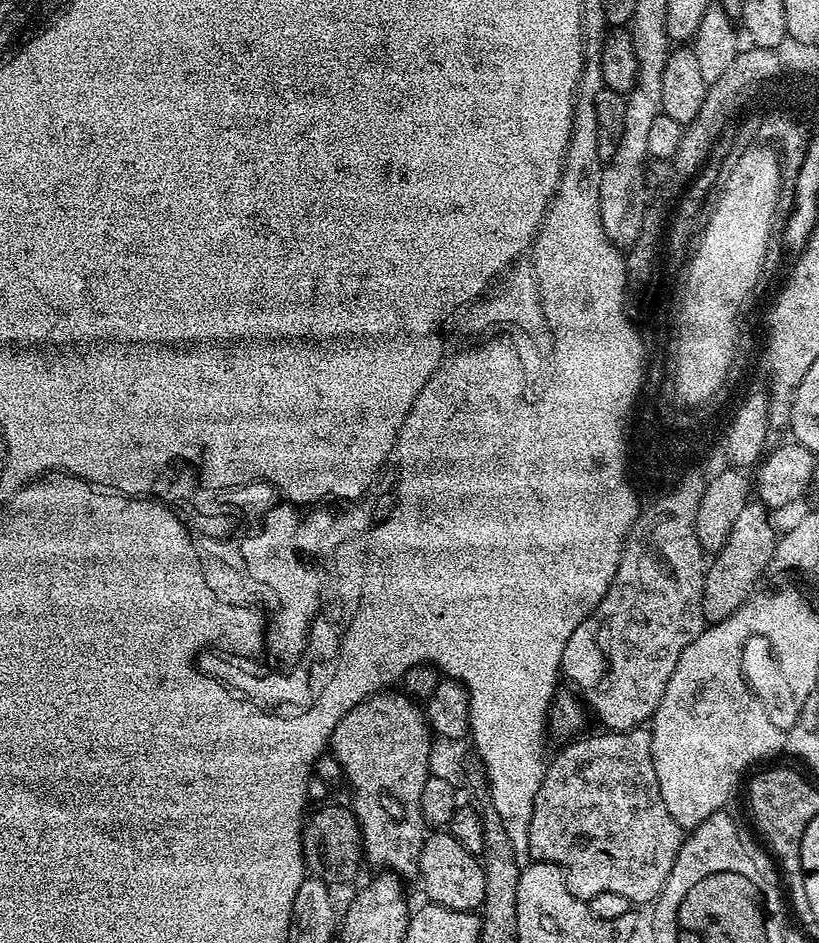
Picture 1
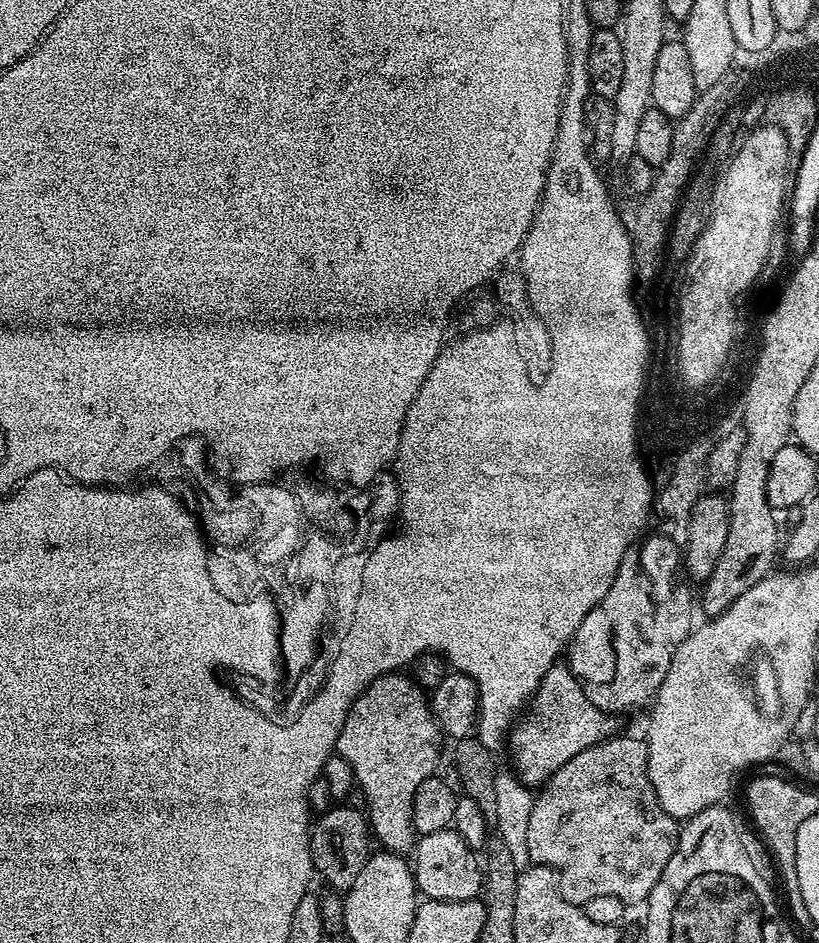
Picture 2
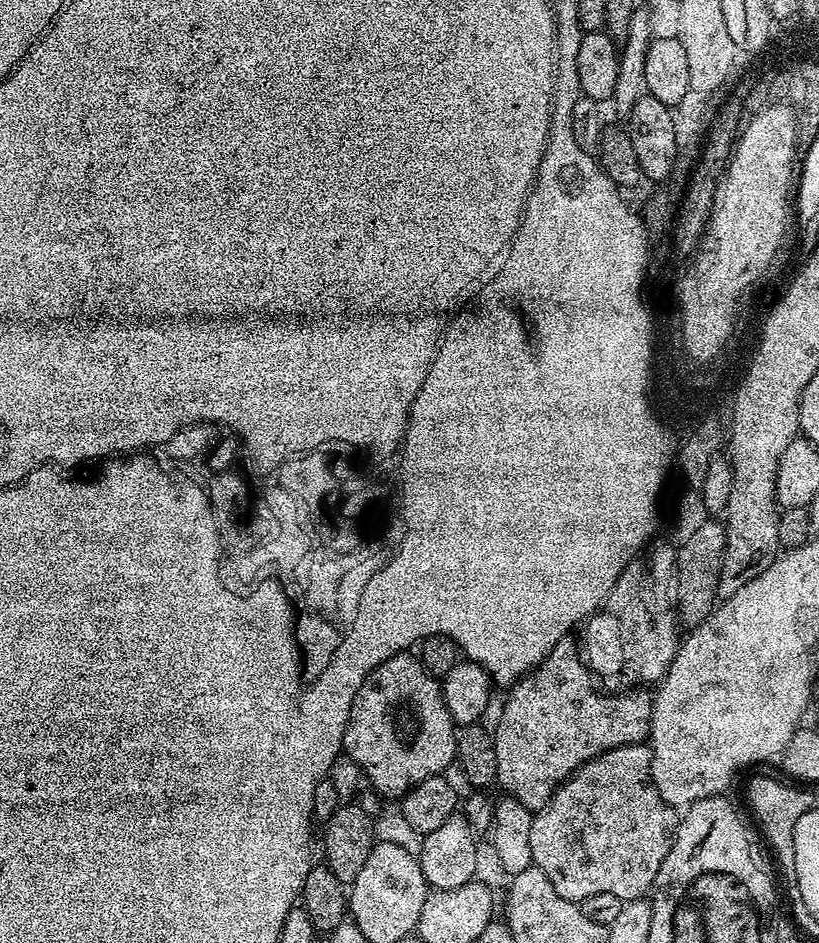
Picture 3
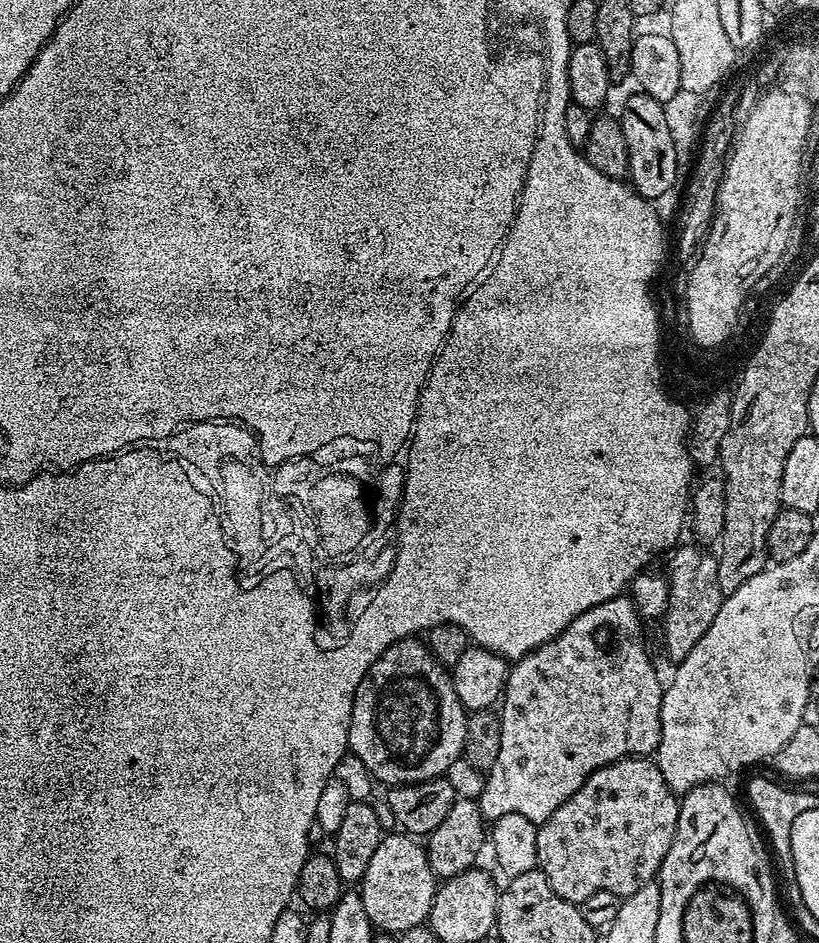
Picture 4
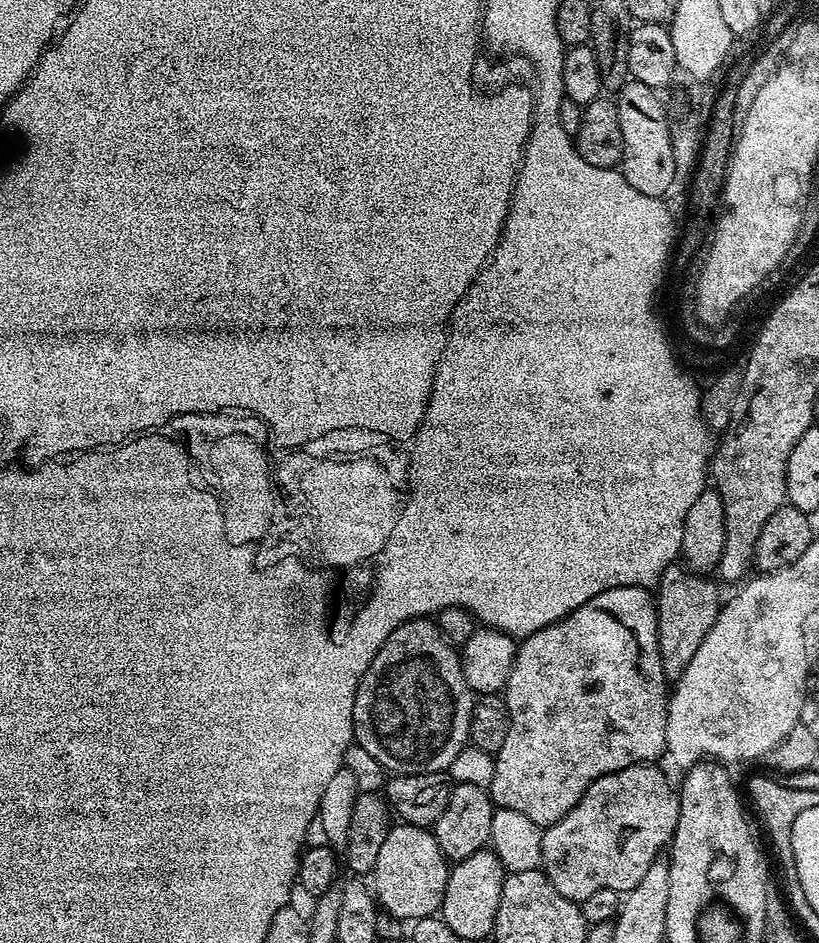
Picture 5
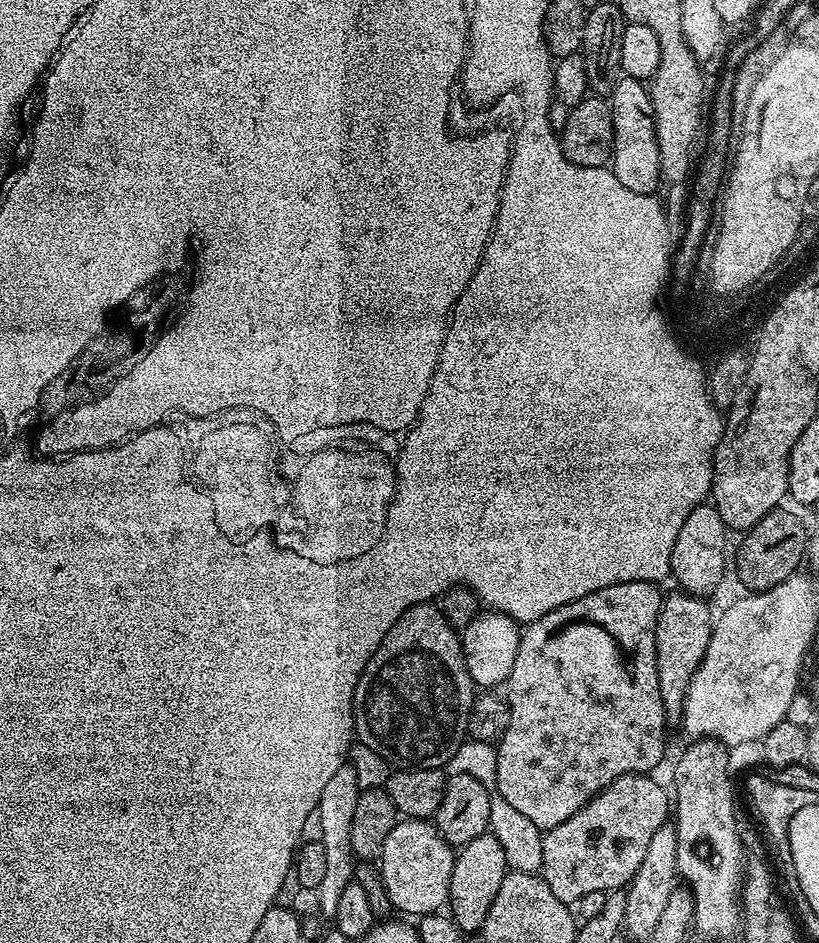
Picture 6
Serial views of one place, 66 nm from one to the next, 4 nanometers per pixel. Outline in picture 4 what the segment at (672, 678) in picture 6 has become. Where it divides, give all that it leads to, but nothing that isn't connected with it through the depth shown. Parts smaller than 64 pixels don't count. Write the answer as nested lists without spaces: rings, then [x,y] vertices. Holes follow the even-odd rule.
[[[698,544],[694,546],[679,545],[670,555],[669,562],[664,571],[667,581],[667,608],[663,614],[662,640],[664,648],[672,660],[677,664],[690,654],[694,644],[710,628],[714,617],[721,609],[724,593],[718,583],[718,568],[716,556],[708,553]]]

